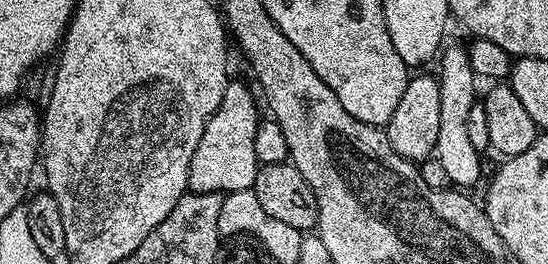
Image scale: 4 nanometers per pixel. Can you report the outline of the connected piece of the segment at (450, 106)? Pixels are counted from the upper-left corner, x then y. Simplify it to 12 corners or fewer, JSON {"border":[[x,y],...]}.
{"border":[[464,45],[440,51],[435,157],[454,187],[481,178],[467,137],[479,79]]}

